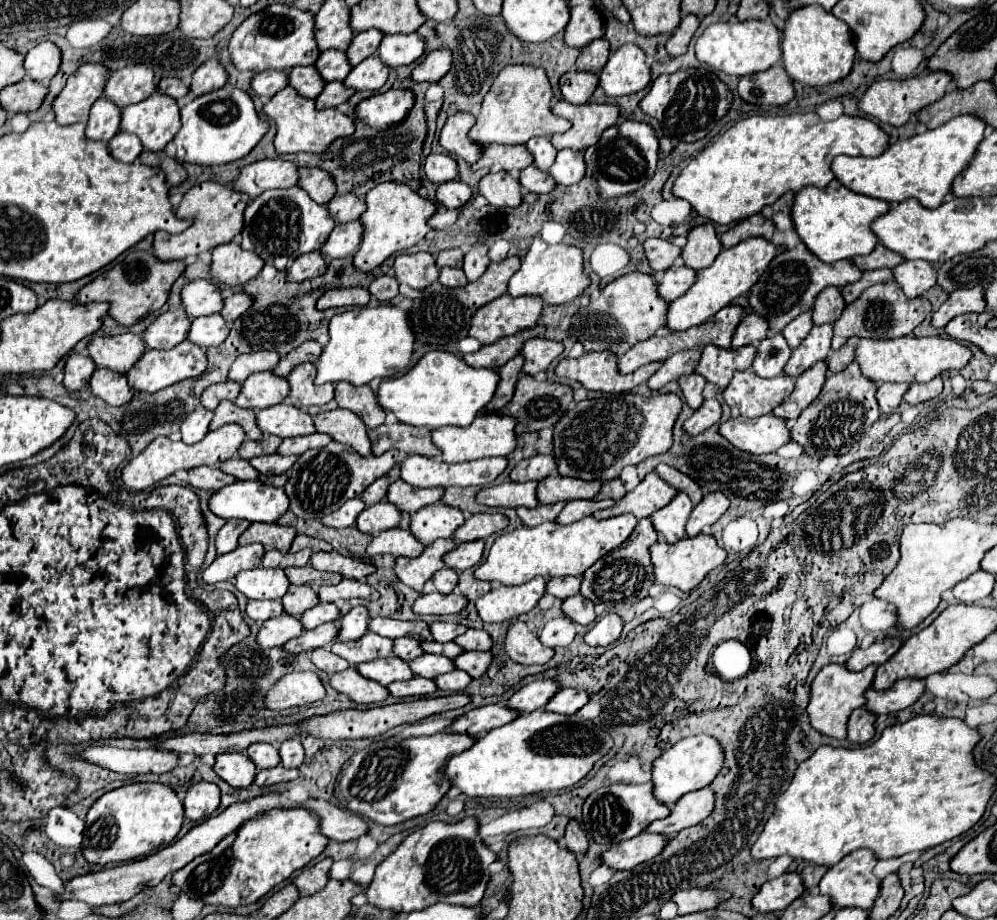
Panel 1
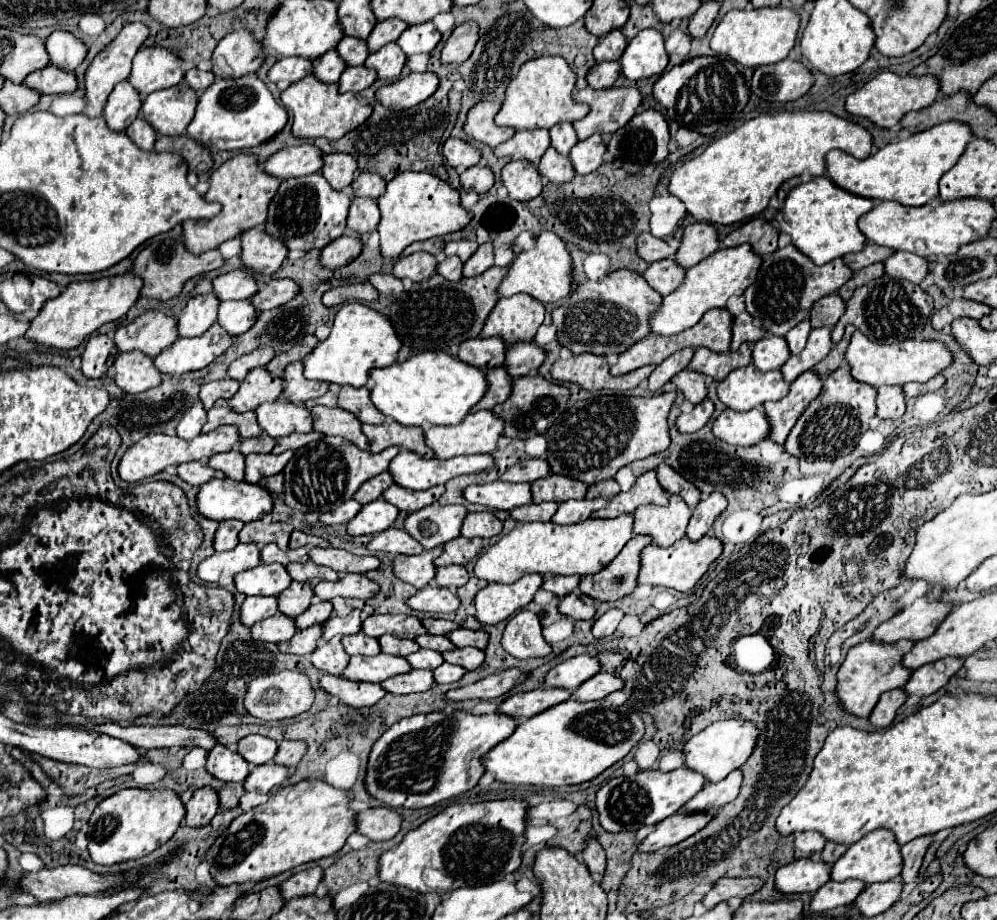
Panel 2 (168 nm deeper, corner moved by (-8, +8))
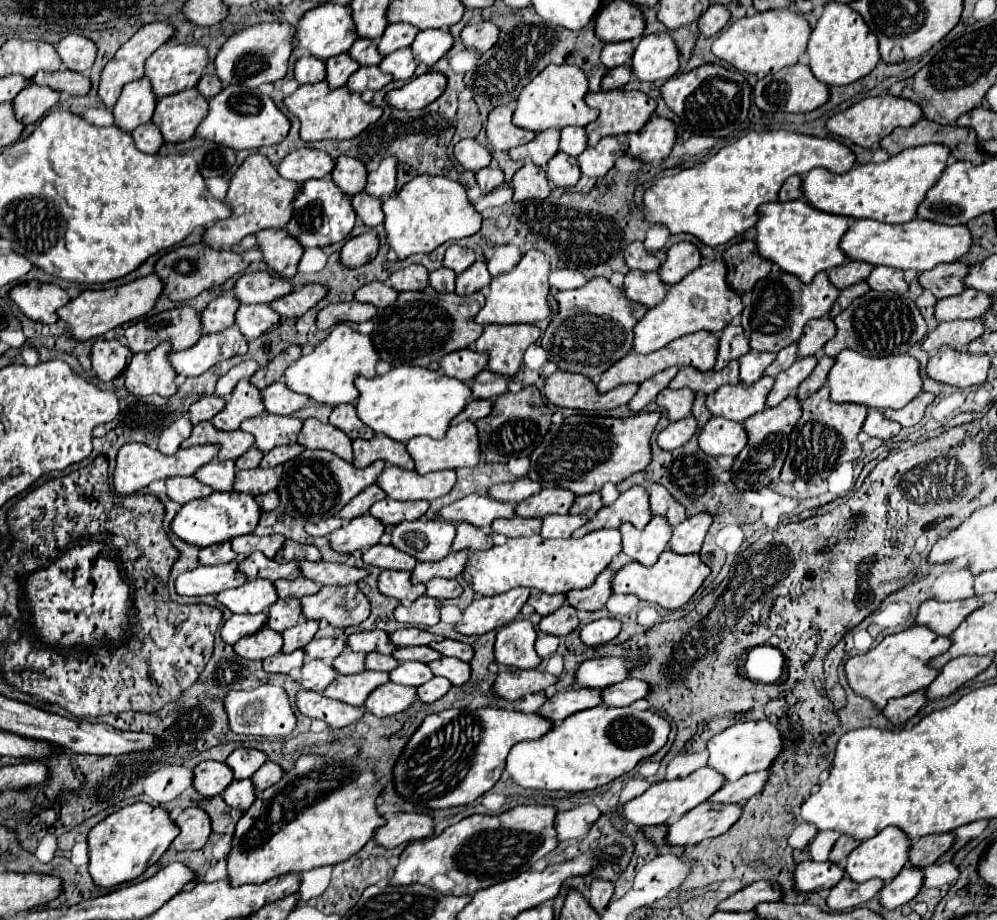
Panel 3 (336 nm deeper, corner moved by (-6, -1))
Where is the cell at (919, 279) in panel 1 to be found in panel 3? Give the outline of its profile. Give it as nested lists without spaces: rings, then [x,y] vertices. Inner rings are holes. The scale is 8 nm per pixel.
[[[884,265],[876,267],[866,281],[876,291],[892,291],[892,293],[908,291],[908,283],[904,281],[904,271],[894,267],[884,267]]]

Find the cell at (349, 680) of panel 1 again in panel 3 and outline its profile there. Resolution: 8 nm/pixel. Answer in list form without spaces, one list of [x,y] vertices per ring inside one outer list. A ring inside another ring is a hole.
[[[302,689],[296,697],[296,707],[312,717],[312,719],[322,719],[326,721],[330,727],[338,729],[338,727],[346,727],[354,721],[358,721],[364,713],[366,707],[358,707],[358,705],[348,705],[344,701],[334,701],[330,697],[324,697],[322,693],[316,691],[308,691]]]

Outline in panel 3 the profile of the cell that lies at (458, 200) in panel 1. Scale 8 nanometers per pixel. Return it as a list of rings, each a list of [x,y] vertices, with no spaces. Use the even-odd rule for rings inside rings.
[[[484,167],[476,173],[476,183],[482,189],[482,193],[486,195],[504,183],[504,173],[498,167]]]

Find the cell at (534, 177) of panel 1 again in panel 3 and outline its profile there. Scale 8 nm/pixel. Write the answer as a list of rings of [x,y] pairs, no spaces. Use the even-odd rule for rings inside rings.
[[[556,153],[548,165],[546,165],[546,175],[548,181],[554,187],[572,187],[578,183],[580,179],[580,169],[578,169],[578,161],[574,157],[566,157],[564,153]]]

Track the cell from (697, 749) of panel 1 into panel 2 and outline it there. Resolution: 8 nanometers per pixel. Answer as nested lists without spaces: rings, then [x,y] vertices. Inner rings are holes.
[[[732,718],[724,722],[714,722],[686,742],[684,746],[686,766],[704,774],[708,782],[720,782],[722,778],[726,778],[730,772],[734,772],[748,760],[748,756],[754,752],[754,746],[758,742],[758,734],[760,732],[756,724],[752,724],[750,720]]]

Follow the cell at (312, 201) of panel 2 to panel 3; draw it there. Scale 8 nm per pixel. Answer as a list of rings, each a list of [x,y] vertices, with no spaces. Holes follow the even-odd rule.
[[[310,179],[302,183],[302,189],[292,201],[292,219],[284,227],[290,237],[294,237],[304,249],[308,247],[328,247],[340,243],[348,237],[356,221],[356,213],[350,199],[332,183],[332,179]]]

